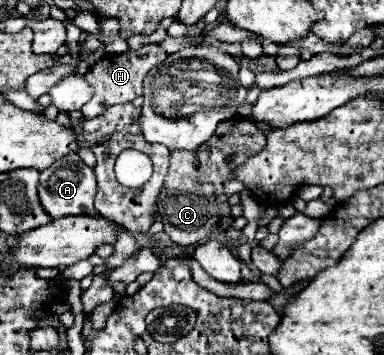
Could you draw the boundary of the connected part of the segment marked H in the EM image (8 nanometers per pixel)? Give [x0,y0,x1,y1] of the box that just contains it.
[82,44,166,118]

